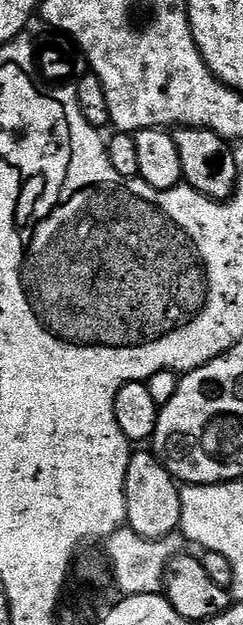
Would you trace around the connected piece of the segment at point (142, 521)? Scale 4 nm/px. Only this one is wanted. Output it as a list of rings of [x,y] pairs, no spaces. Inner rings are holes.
[[[151,450],[133,451],[126,466],[124,483],[124,515],[127,527],[144,539],[162,540],[171,537],[180,527],[180,488],[178,481],[166,470]]]

